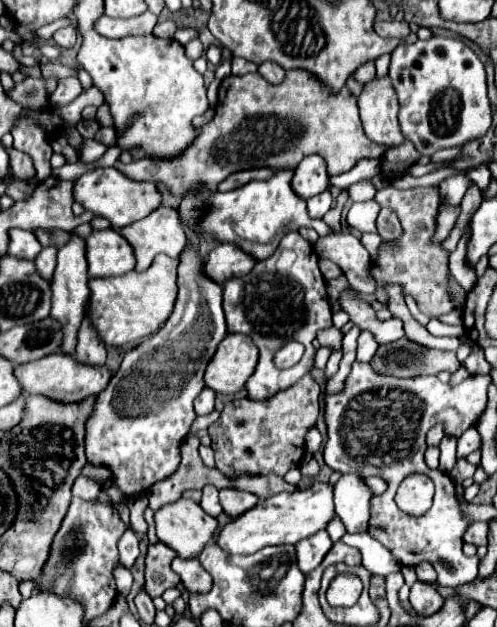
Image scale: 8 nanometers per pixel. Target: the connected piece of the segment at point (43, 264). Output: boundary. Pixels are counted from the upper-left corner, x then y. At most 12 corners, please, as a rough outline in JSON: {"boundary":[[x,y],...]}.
{"boundary":[[45,247],[37,257],[37,271],[51,281],[55,271],[55,247]]}

